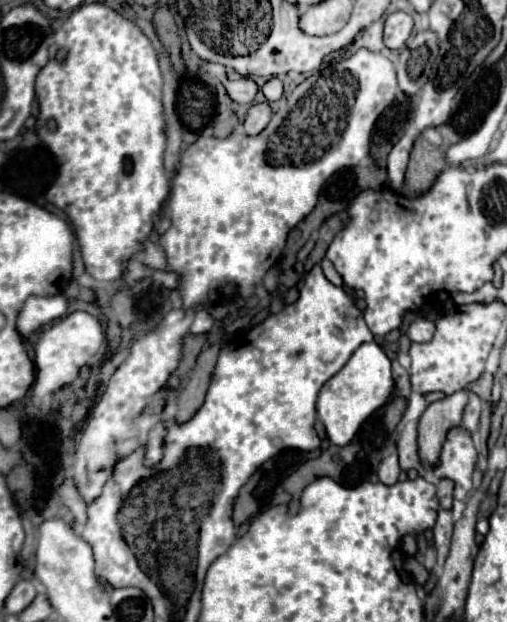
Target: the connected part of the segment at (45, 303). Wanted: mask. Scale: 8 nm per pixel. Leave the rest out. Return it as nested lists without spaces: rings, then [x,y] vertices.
[[[64,295],[54,297],[30,297],[16,321],[16,327],[24,339],[30,339],[42,325],[48,325],[66,315],[68,301]]]

